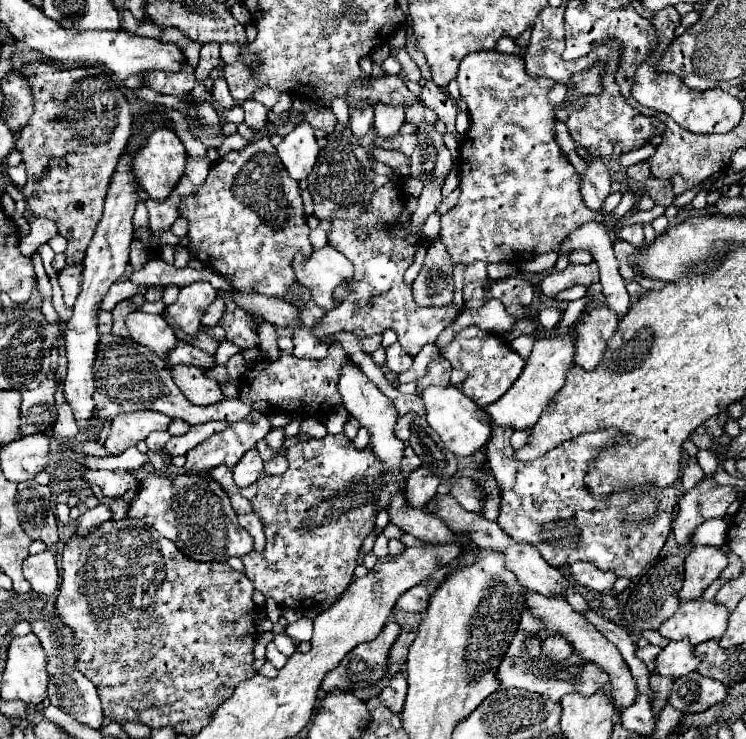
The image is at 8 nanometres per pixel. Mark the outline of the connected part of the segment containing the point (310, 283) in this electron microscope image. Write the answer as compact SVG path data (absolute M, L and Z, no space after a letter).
M332 246L314 250L310 258L296 254L292 266L298 282L312 292L312 300L324 310L332 310L342 302L334 298L334 292L338 286L348 284L354 276L352 262Z

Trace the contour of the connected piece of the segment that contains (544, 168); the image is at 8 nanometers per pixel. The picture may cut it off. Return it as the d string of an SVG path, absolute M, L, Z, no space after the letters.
M480 50L468 54L460 62L458 85L466 100L470 130L460 144L460 198L458 204L442 216L440 240L448 248L454 264L480 262L520 262L550 250L558 250L560 242L584 222L604 222L602 214L592 212L580 194L580 176L560 150L554 134L556 110L546 100L554 82L532 78L524 72L522 56L500 54L496 50Z

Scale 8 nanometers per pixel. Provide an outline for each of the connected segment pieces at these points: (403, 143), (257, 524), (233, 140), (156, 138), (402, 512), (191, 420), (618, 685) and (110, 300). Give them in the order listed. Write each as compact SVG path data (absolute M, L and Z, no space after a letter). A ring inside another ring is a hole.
M396 134L396 136L392 136L392 138L378 138L378 136L374 136L374 140L376 140L376 144L378 146L382 146L382 148L390 148L390 150L400 150L404 156L412 156L412 152L414 152L414 148L416 148L416 144L418 144L418 138L416 138L416 134Z
M250 512L250 514L238 516L238 522L240 522L240 526L244 526L252 534L252 538L254 538L254 550L264 550L266 538L264 538L264 532L262 532L260 518L254 512Z
M234 134L234 136L228 136L224 138L224 142L218 146L218 160L226 154L226 152L232 152L232 150L240 150L244 146L248 146L250 142L246 142L240 134Z
M158 128L154 134L150 134L148 140L132 156L134 156L134 162L132 162L134 174L140 182L140 186L148 192L148 196L152 200L162 202L164 198L168 198L168 194L172 194L172 186L176 186L176 182L184 176L186 150L184 150L180 138L168 128Z
M400 490L390 508L388 508L388 516L390 522L400 526L404 532L412 534L414 538L428 542L428 544L452 544L456 542L456 534L452 530L448 530L448 526L444 526L444 522L440 522L440 518L436 518L434 514L426 514L420 508L410 508L404 500L404 490Z
M114 334L102 336L98 342L96 352L96 418L98 420L112 420L122 412L134 412L134 410L156 410L172 418L182 418L188 424L204 424L210 421L237 422L244 419L250 412L251 407L243 403L238 397L225 397L222 402L212 406L196 406L192 404L174 384L170 378L170 366L166 360L158 358L148 348L136 344L132 338L120 338ZM218 408L222 414L218 414Z
M526 590L526 608L532 612L532 616L536 616L538 620L544 622L544 626L554 632L554 634L564 634L568 638L568 642L574 646L574 650L578 650L588 662L594 662L598 664L600 668L604 668L608 674L610 674L610 682L614 686L614 698L616 698L616 706L620 708L626 708L630 706L638 692L636 692L636 684L634 684L634 678L626 666L626 662L622 660L618 648L608 642L582 614L576 614L572 610L572 606L566 602L566 598L560 598L560 596L542 596L542 594L534 594L530 590Z
M118 280L116 284L110 286L106 298L104 298L102 304L100 304L100 310L112 310L118 302L122 302L122 300L126 300L126 298L132 298L140 288L142 288L142 286L136 286L136 284L132 284L130 280Z

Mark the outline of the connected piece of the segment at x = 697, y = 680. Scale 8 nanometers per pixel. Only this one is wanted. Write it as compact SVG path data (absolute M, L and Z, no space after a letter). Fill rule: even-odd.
M690 672L688 676L674 680L668 704L688 714L708 710L710 706L724 702L724 698L726 698L726 686L722 682L700 676L698 672Z

